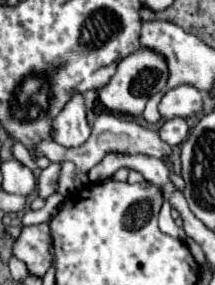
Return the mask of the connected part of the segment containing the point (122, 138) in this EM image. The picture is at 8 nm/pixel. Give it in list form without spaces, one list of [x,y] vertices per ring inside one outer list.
[[[102,112],[96,118],[94,126],[92,126],[90,138],[82,146],[78,146],[78,148],[65,148],[54,141],[42,141],[36,144],[36,146],[28,148],[28,152],[30,152],[32,158],[44,156],[55,163],[70,160],[70,162],[76,164],[78,170],[88,172],[92,166],[96,166],[110,152],[114,152],[114,154],[146,154],[146,156],[154,156],[154,158],[166,160],[166,158],[170,158],[172,148],[166,146],[166,142],[162,142],[154,130],[142,128],[133,117],[125,114],[116,115],[110,114],[110,112]]]

